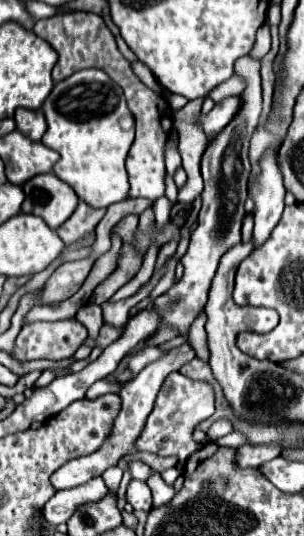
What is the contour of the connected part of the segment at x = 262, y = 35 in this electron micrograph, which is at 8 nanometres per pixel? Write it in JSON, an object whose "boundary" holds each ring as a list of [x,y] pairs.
{"boundary":[[[263,24],[261,30],[257,32],[257,40],[253,44],[253,48],[249,50],[249,56],[253,56],[255,60],[261,60],[263,54],[267,54],[271,48],[271,35],[269,24]]]}

